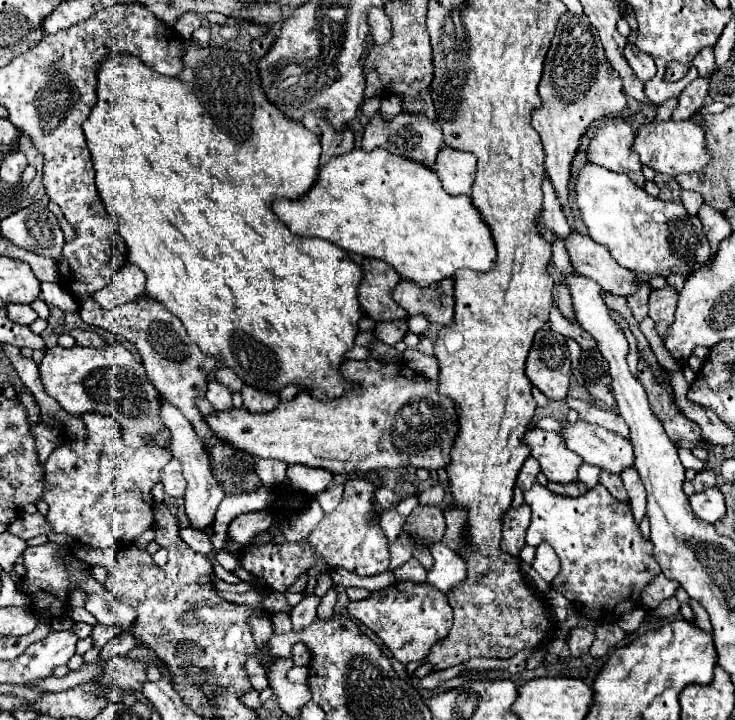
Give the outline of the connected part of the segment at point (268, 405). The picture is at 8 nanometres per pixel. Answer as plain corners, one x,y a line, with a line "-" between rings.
244,386
242,388
242,400
250,412
268,412
278,404
278,394
262,392
254,386

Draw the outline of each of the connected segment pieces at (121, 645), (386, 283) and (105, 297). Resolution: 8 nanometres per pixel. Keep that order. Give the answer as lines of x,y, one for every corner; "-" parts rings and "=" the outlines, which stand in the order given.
118,634
104,650
102,650
102,658
104,660
110,660
112,656
124,656
124,654
128,654
132,648
134,648
134,640
132,640
132,636
128,636
128,634
=
368,258
360,262
360,268
364,272
358,286
358,302
362,312
376,322
404,320
408,314
392,300
392,288
400,282
396,270
388,268
384,262
=
128,264
114,274
110,284
106,284
102,290
92,294
92,298
102,308
110,310
114,306
120,306
144,296
144,284
146,284
144,272
134,264

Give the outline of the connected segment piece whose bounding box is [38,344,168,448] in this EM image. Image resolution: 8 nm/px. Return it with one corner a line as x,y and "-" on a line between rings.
110,344
106,348
50,348
42,360
40,380
48,396
52,396
68,414
98,412
114,416
124,426
124,440
132,448
140,448
148,440
156,446
168,448
168,432
156,416
158,390
148,380
144,366
134,360
132,352
122,344

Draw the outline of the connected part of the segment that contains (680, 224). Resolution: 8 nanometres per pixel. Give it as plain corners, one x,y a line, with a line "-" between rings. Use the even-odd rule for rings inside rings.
586,162
576,176
574,202
588,228
588,236
604,244
612,258
632,272
646,276
656,276
660,270
688,272
686,264
704,264
708,260
710,248
698,216
688,216
680,202
652,198
626,174
616,174

